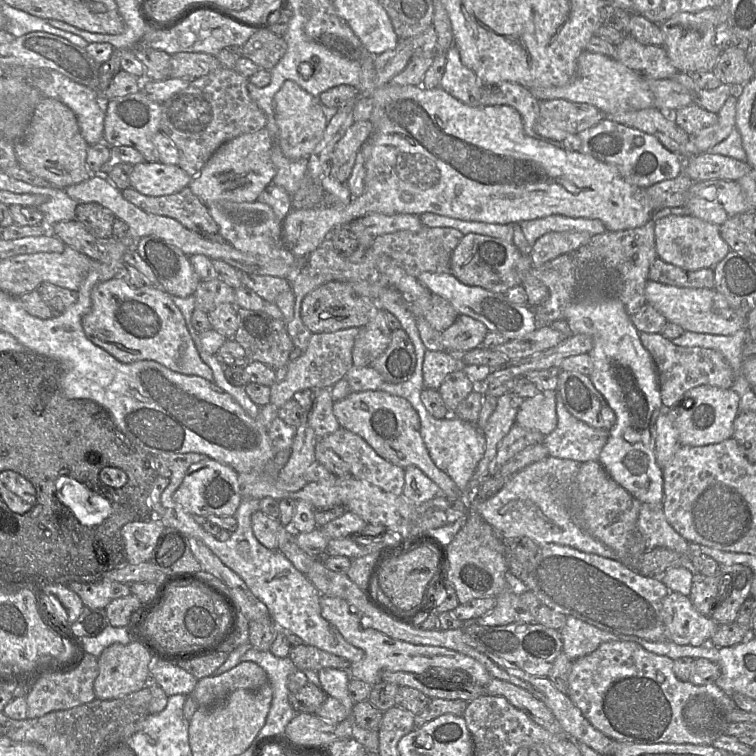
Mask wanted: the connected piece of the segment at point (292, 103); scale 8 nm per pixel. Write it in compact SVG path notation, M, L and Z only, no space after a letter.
M286 80L276 92L273 107L277 124L277 138L281 151L291 160L307 159L321 141L327 120L321 103L292 80Z

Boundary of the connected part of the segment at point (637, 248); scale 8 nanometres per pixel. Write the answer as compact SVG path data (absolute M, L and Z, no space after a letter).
M649 220L645 225L632 229L606 230L602 234L592 235L586 245L545 262L539 267L534 267L534 276L548 289L546 300L535 307L531 307L535 316L536 329L551 326L554 321L564 318L567 307L573 301L585 297L589 299L616 297L623 303L629 316L635 314L646 303L645 285L648 282L650 266L657 258L654 228L654 221Z

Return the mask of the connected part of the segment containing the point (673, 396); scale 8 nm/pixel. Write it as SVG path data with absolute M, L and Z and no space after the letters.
M639 333L643 347L651 354L656 366L664 408L670 408L687 391L703 385L729 389L734 383L734 373L724 356L712 349L674 345L660 333Z

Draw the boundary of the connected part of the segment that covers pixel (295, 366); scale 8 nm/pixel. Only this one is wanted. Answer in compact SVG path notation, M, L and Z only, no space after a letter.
M347 328L329 333L312 333L306 350L296 358L289 361L288 372L281 382L270 386L270 404L280 408L294 394L304 389L331 389L339 380L345 377L348 370L353 366L352 351L355 338L360 328Z

